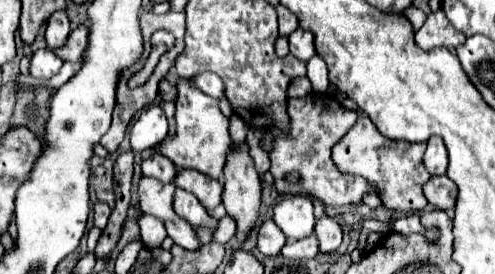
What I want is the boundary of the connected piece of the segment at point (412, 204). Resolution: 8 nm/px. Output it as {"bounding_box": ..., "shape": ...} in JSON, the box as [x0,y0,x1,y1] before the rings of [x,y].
{"bounding_box":[332,116,430,212],"shape":[[[360,116],[354,128],[332,148],[332,160],[342,172],[360,174],[380,190],[380,200],[386,208],[396,212],[422,210],[428,200],[422,194],[424,182],[430,180],[428,170],[422,164],[426,142],[406,142],[384,138],[368,116]]]}

